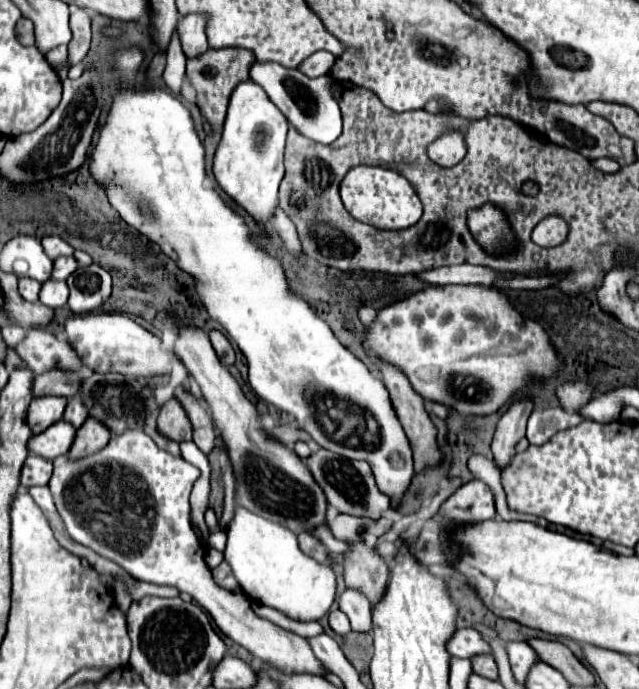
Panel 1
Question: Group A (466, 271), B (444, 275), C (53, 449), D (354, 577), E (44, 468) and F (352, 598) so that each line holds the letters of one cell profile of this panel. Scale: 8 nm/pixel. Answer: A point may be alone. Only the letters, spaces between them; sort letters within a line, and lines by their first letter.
A B
C
D
E
F

